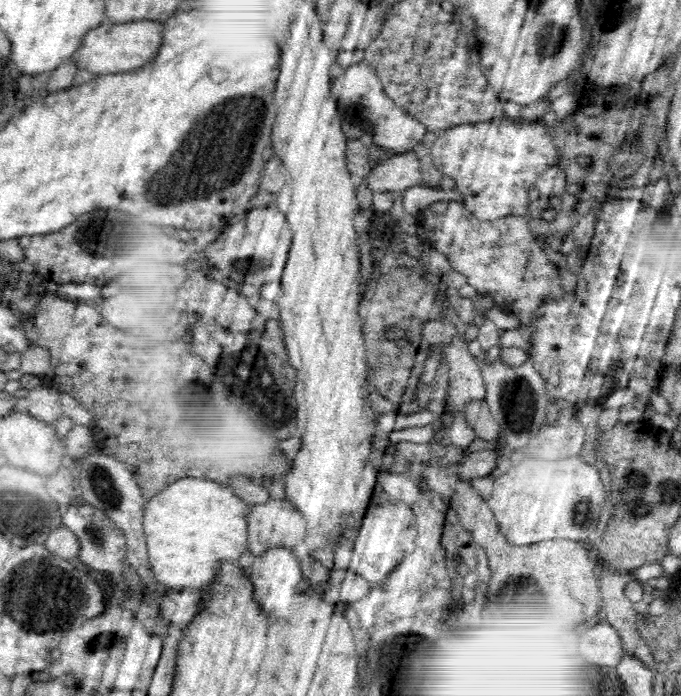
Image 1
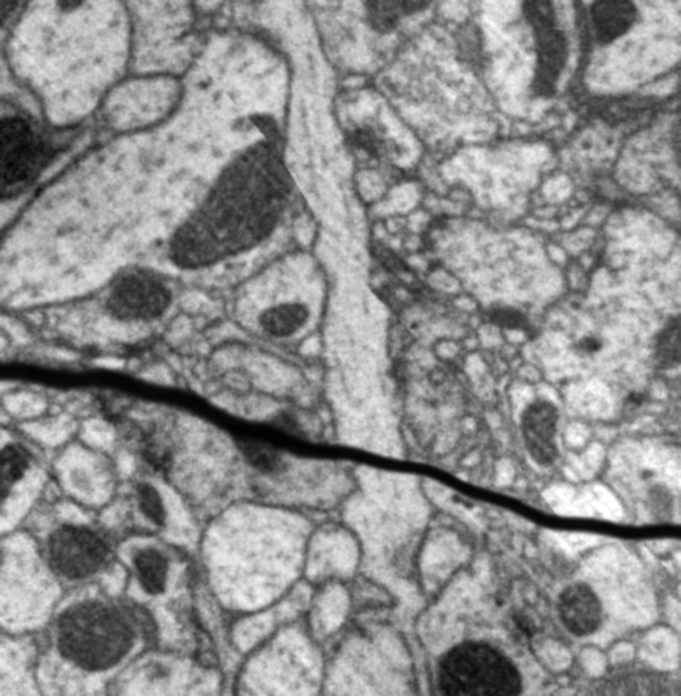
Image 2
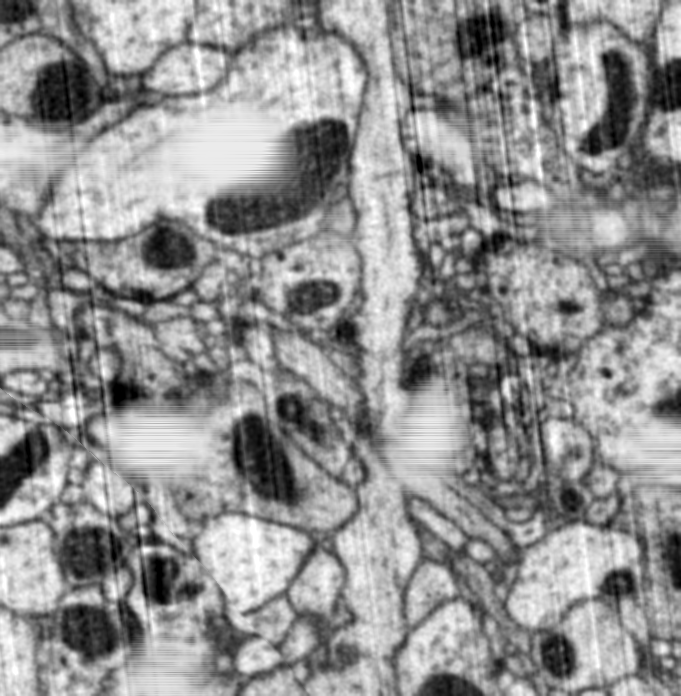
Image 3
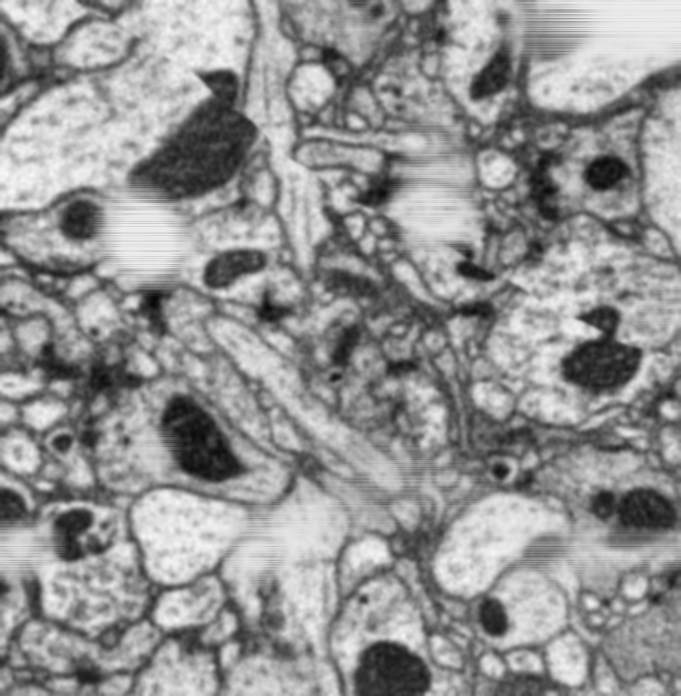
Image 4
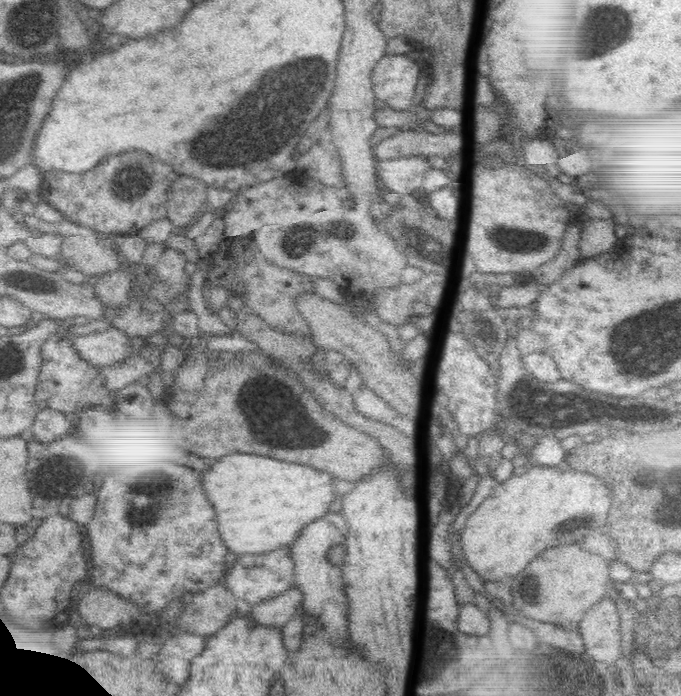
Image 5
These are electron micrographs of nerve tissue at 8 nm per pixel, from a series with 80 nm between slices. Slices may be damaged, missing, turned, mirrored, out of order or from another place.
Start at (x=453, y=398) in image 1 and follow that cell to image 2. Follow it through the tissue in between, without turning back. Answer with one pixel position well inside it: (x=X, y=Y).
(x=483, y=382)

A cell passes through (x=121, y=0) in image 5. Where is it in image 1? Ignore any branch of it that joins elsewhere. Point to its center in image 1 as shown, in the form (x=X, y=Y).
(x=113, y=48)

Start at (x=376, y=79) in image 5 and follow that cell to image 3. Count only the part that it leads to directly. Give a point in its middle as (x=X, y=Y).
(x=427, y=135)

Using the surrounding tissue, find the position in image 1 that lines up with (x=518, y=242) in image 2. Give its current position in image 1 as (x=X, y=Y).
(x=505, y=225)

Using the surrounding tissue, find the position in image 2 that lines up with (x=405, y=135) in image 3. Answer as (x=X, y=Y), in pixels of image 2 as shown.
(x=337, y=118)

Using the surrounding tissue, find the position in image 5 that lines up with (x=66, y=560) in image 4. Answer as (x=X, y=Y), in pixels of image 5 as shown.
(x=132, y=523)

